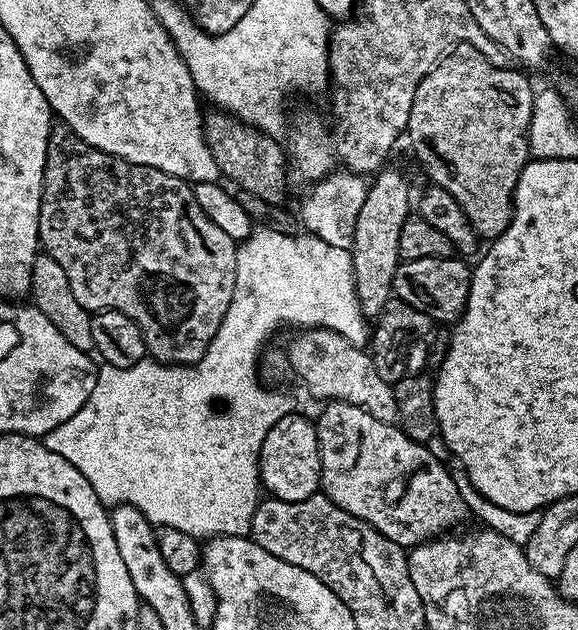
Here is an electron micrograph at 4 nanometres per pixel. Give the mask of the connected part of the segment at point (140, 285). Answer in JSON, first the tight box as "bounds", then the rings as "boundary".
{"bounds":[39,122,237,366],"boundary":[[[62,122],[52,123],[51,133],[49,134],[49,142],[47,143],[47,157],[45,158],[45,174],[43,175],[43,198],[41,202],[41,210],[39,211],[39,242],[42,251],[46,255],[53,258],[53,262],[61,265],[61,270],[65,270],[65,274],[69,274],[69,286],[73,286],[73,294],[77,298],[77,302],[81,302],[81,306],[85,306],[88,312],[94,314],[96,312],[108,312],[109,310],[117,310],[121,314],[125,314],[129,318],[133,318],[133,322],[137,322],[137,326],[141,330],[141,334],[147,343],[147,351],[150,359],[159,361],[160,364],[174,364],[176,366],[195,365],[197,361],[203,357],[205,350],[209,350],[209,342],[213,342],[213,338],[217,334],[217,330],[221,326],[221,322],[225,318],[225,310],[229,310],[229,302],[233,302],[233,286],[235,285],[235,275],[237,274],[237,251],[236,241],[229,238],[229,234],[225,234],[225,230],[220,230],[205,214],[205,210],[201,210],[201,206],[197,206],[197,198],[195,197],[194,187],[188,181],[177,178],[173,174],[165,174],[165,170],[153,170],[153,166],[141,166],[129,162],[120,156],[113,154],[105,154],[105,150],[97,150],[93,146],[89,146],[89,142],[82,140],[69,125]]]}

